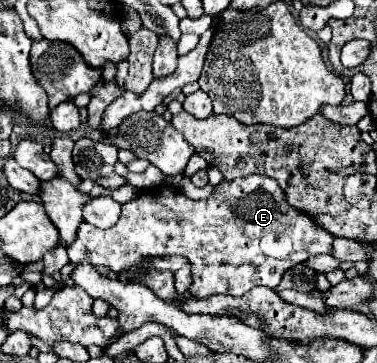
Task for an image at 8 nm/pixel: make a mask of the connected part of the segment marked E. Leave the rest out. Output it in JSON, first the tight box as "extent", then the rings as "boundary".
{"extent":[67,174,333,298],"boundary":[[[251,174],[233,182],[223,180],[209,198],[201,200],[190,199],[183,192],[179,192],[179,188],[171,188],[171,184],[153,186],[121,206],[119,222],[113,228],[99,230],[95,226],[81,224],[77,240],[67,250],[71,264],[81,262],[81,256],[87,254],[89,264],[107,266],[113,272],[121,272],[123,268],[129,268],[153,256],[187,256],[193,272],[193,284],[189,292],[195,298],[207,298],[213,294],[243,296],[255,286],[275,288],[281,282],[283,274],[295,264],[315,254],[329,254],[331,242],[333,236],[327,236],[327,232],[315,226],[315,222],[311,222],[309,216],[295,212],[295,208],[291,208],[287,200],[283,200],[283,190],[277,186],[273,178],[263,174]]]}

